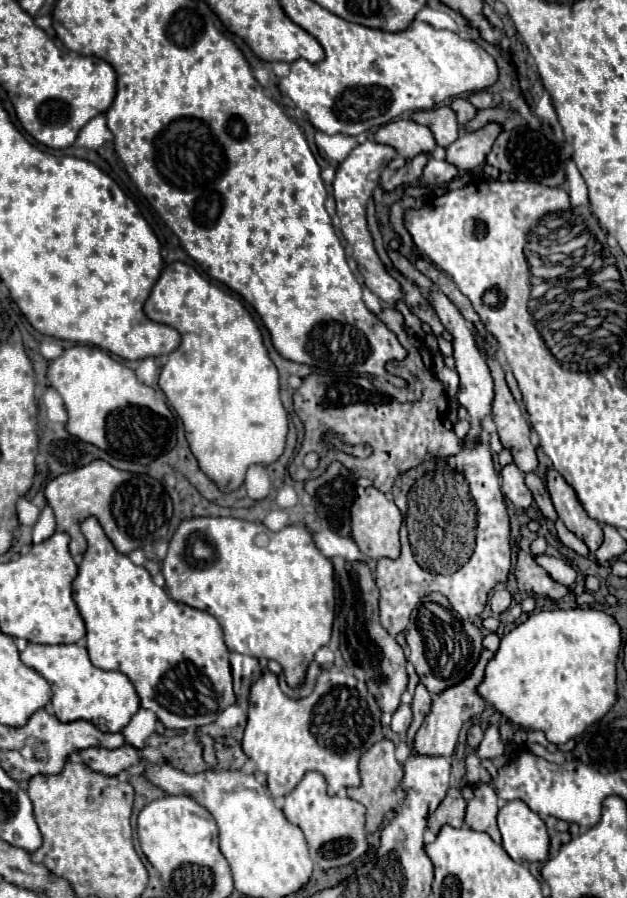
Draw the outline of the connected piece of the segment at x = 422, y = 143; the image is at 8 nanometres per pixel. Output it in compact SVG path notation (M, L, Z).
M395 120L381 126L375 134L375 142L393 146L405 160L413 160L419 154L433 156L437 148L431 130L413 120Z

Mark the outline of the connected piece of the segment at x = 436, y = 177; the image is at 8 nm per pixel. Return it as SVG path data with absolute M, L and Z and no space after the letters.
M429 158L427 166L423 168L421 180L423 180L423 184L431 186L433 182L435 182L435 184L451 182L455 176L457 176L457 168L455 168L455 166L451 166L451 164L445 162L443 158Z

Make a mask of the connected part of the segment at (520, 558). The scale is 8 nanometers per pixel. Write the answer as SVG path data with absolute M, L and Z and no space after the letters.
M517 546L517 566L515 566L515 578L519 592L527 594L539 594L547 596L551 600L561 600L569 590L555 582L537 562L535 558Z

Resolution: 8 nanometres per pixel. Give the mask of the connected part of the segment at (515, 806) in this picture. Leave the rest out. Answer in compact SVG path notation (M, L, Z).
M523 800L507 802L497 816L503 848L515 862L545 862L549 836L545 822Z

